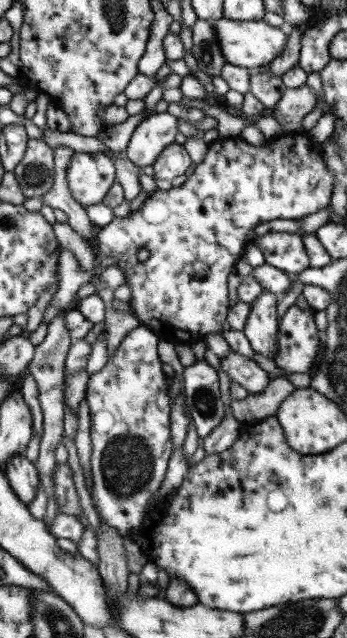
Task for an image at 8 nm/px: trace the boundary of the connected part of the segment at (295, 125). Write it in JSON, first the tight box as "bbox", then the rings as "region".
{"bbox":[273,84,316,133],"region":[[[304,84],[297,89],[286,88],[273,107],[273,118],[282,127],[281,133],[302,131],[301,119],[316,103],[316,95],[311,87]]]}

